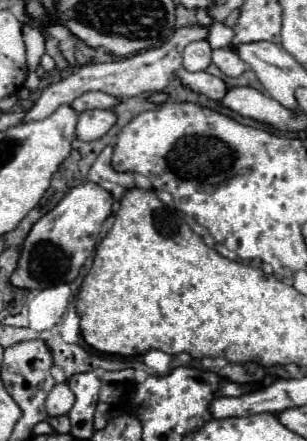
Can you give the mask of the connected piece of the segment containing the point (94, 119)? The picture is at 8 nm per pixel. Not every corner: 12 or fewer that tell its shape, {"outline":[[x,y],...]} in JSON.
{"outline":[[107,109],[79,113],[77,139],[103,137],[117,117]]}

